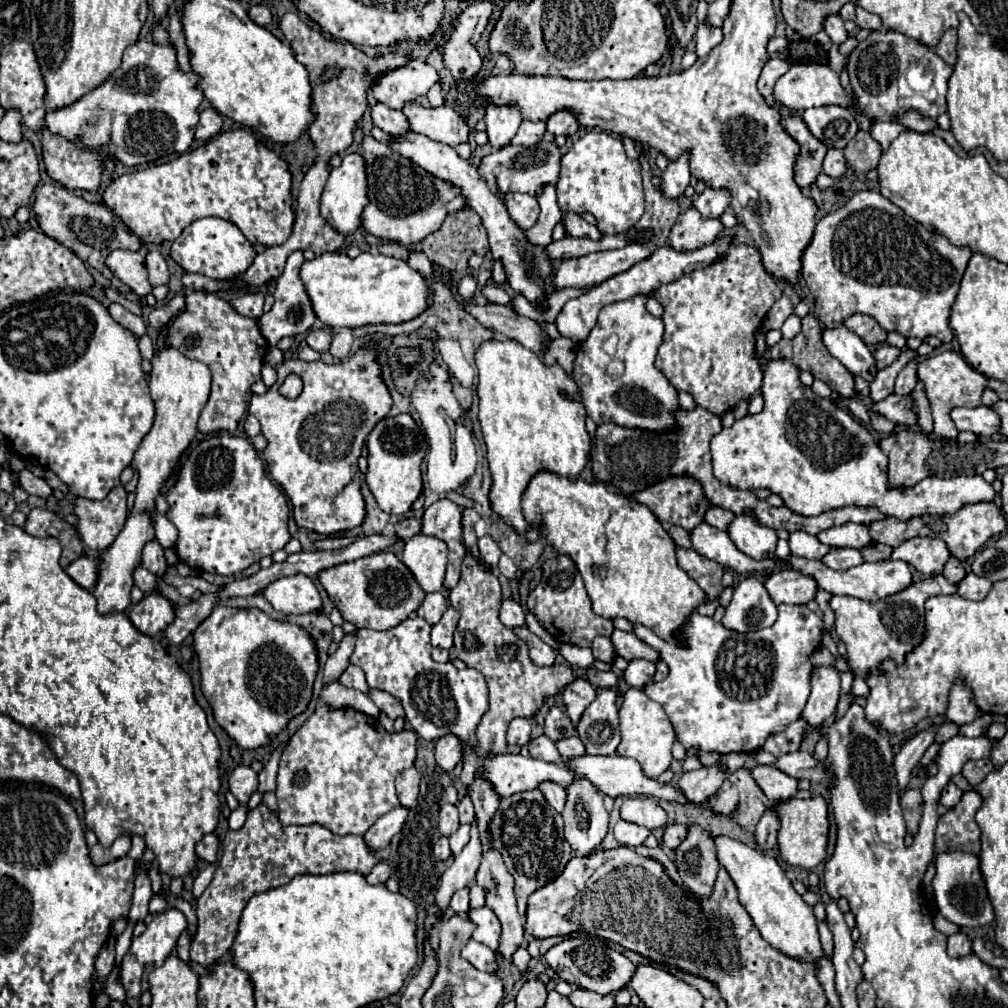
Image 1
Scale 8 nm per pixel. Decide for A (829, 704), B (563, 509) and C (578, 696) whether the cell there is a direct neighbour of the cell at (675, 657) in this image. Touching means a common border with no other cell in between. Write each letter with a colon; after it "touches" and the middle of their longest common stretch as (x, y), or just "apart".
A: touches (810, 691)
B: touches (663, 637)
C: apart

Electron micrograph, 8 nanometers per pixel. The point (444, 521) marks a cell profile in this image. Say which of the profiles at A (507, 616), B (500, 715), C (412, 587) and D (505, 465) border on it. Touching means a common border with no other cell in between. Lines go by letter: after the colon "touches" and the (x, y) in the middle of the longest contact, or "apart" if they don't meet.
A: apart
B: touches (460, 571)
C: apart
D: apart

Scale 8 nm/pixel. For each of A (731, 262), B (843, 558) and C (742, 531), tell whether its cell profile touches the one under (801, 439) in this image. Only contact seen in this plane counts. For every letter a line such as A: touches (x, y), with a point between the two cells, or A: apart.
A: touches (761, 374)
B: apart
C: apart

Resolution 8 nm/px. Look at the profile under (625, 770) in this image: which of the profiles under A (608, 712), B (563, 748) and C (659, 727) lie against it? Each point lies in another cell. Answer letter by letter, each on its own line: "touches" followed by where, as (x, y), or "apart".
A: touches (600, 755)
B: touches (574, 756)
C: touches (639, 764)

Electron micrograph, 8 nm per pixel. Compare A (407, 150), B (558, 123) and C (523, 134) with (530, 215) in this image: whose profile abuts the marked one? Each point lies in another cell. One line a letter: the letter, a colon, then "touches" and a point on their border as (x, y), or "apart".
A: touches (507, 211)
B: apart
C: apart

